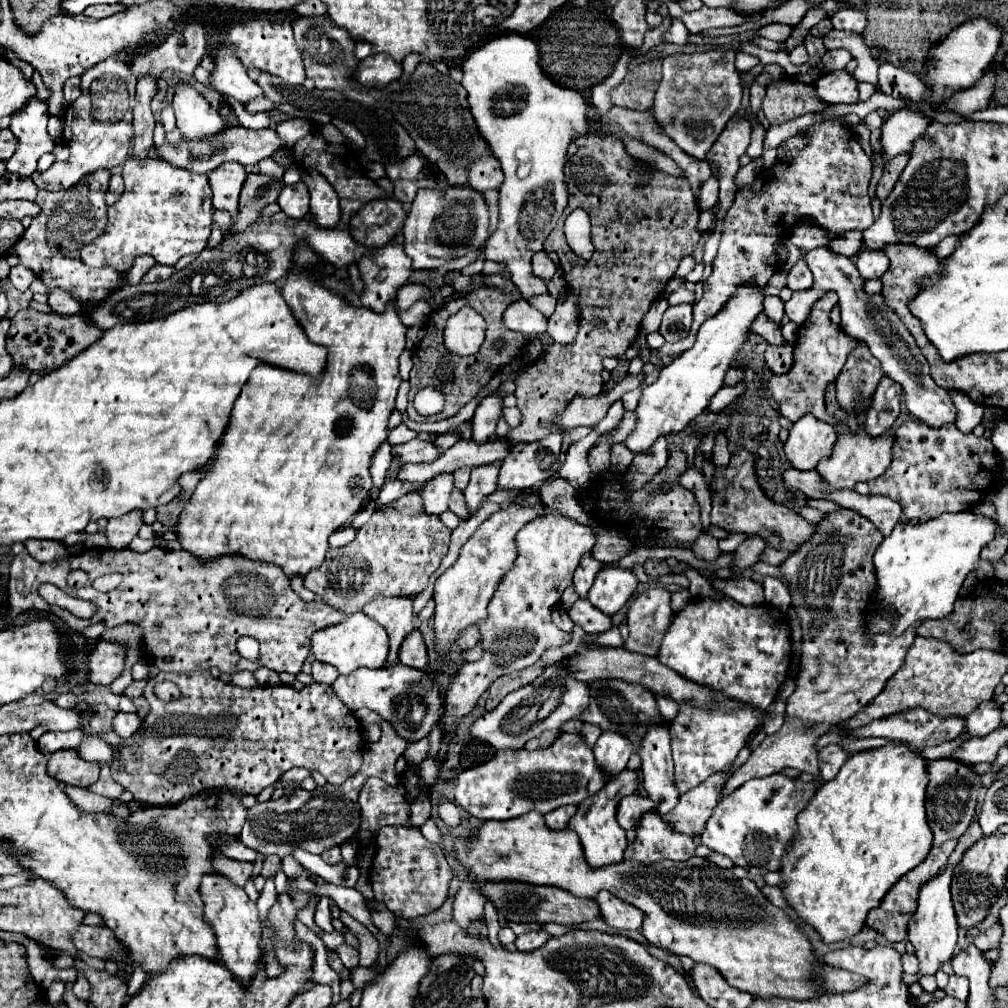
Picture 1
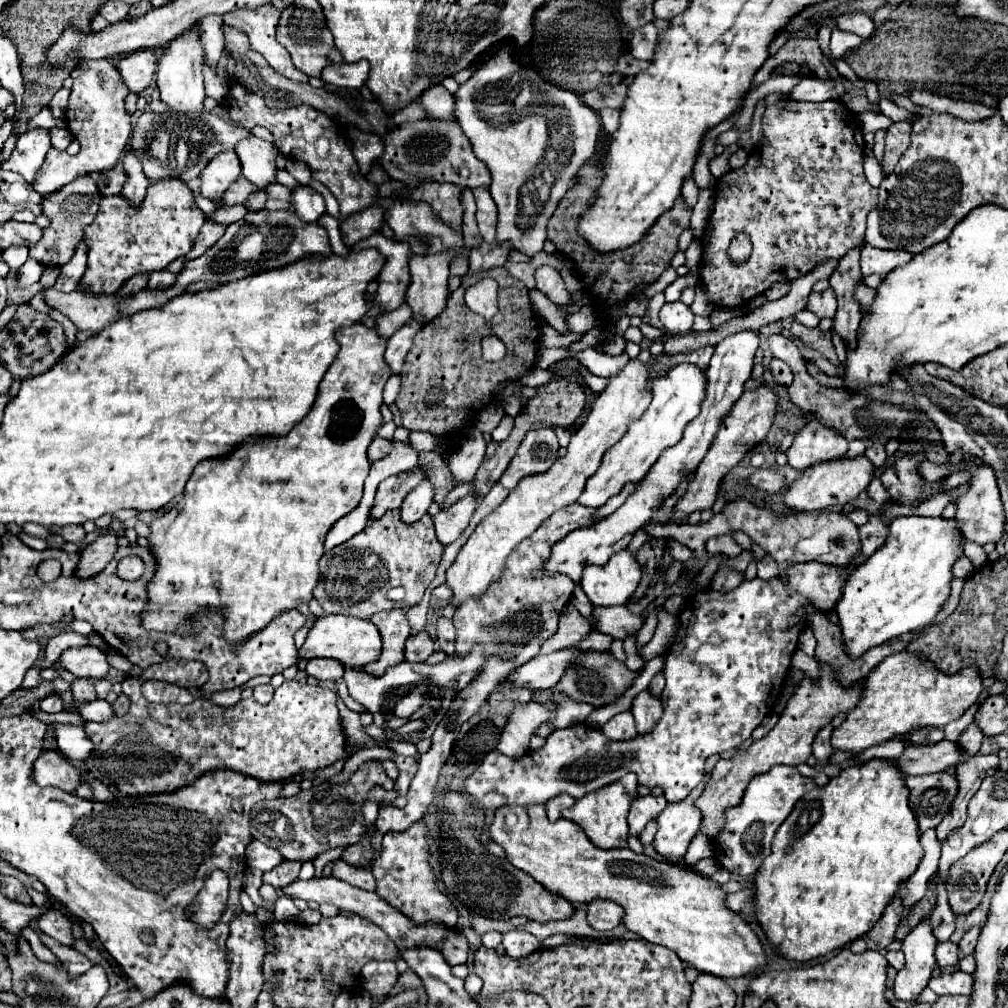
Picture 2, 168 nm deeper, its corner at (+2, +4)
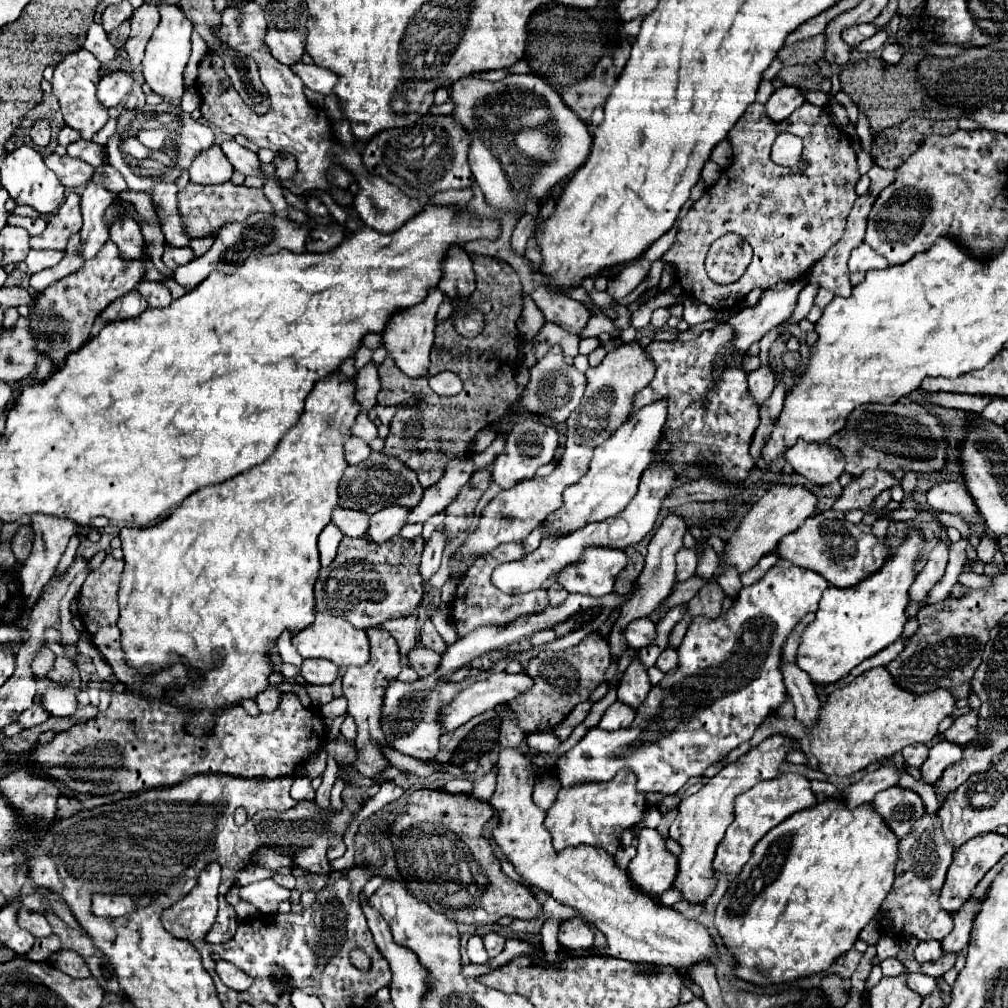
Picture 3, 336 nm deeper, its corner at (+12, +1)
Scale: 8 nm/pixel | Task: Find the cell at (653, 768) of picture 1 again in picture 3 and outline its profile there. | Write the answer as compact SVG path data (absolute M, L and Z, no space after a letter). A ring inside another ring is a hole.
M636 657L628 665L628 669L622 677L622 683L620 683L620 689L618 689L618 701L636 711L636 707L642 705L642 701L646 699L650 689L652 689L652 683L648 681L646 669L642 667L642 663Z

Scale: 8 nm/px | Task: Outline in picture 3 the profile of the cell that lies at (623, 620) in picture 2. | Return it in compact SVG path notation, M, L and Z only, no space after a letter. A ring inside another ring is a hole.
M648 617L636 619L622 629L622 637L628 643L628 647L634 647L634 649L642 649L646 645L652 645L654 637L656 637L656 623Z

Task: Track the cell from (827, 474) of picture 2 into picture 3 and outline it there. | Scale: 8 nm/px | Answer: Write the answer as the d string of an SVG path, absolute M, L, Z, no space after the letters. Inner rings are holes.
M772 485L766 491L766 495L742 519L742 523L740 523L738 531L734 533L734 537L728 539L724 559L720 561L718 573L722 573L724 565L734 565L734 567L738 567L740 573L754 567L762 555L776 549L778 541L784 535L788 535L788 533L796 531L798 527L802 527L802 523L810 515L814 515L816 505L818 505L818 495L810 489L806 489L804 485Z

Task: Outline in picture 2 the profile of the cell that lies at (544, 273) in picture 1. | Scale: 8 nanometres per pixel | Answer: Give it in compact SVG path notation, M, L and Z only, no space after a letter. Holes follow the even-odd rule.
M540 266L536 270L536 288L546 294L556 306L572 306L572 294L566 290L564 280L552 266Z

